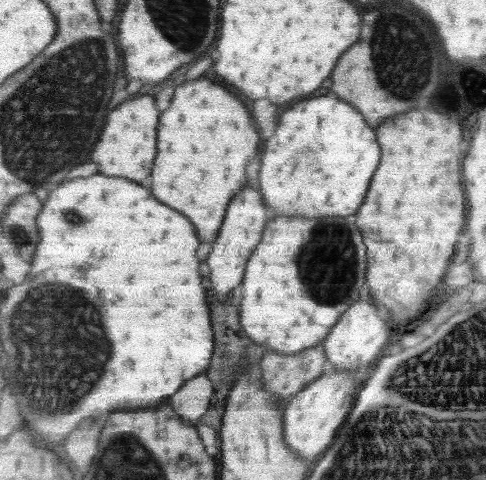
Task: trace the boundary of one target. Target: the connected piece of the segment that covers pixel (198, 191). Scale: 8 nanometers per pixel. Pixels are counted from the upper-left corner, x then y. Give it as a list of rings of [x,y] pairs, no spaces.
[[[198,78],[194,82],[182,84],[174,90],[174,98],[170,106],[160,113],[157,130],[157,155],[152,167],[152,196],[184,214],[192,226],[196,228],[199,242],[214,243],[222,226],[226,209],[236,194],[246,188],[246,172],[244,168],[259,152],[258,134],[252,128],[252,118],[244,104],[222,88],[220,84],[212,84],[208,78]]]

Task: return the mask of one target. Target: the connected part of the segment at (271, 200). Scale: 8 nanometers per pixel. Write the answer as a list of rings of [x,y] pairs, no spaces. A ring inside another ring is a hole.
[[[334,93],[302,100],[282,114],[280,126],[264,145],[258,176],[263,204],[274,210],[275,217],[356,214],[366,198],[381,154],[375,129],[370,130],[364,116]]]

